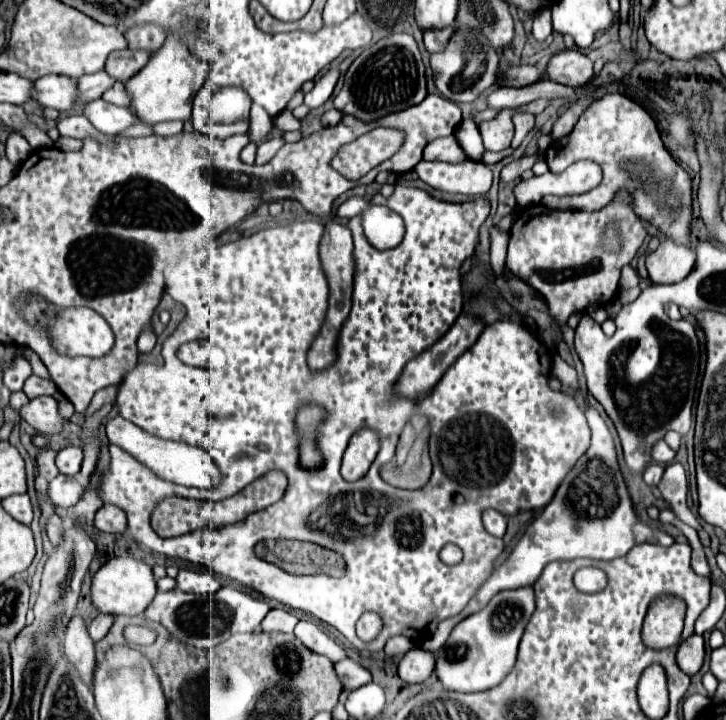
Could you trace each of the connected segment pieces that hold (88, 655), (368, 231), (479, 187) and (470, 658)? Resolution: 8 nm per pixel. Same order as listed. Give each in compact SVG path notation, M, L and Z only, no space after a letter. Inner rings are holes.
M75 612L65 630L65 654L79 670L81 678L91 684L95 668L95 642L91 640L85 620Z
M353 196L337 210L339 218L363 216L363 232L377 250L391 250L399 246L405 234L403 219L386 206L375 205L371 198Z
M421 160L415 166L415 172L425 184L445 192L483 196L491 188L491 170L475 160L465 160L461 164Z
M517 588L517 590L503 590L491 598L491 602L461 620L451 636L447 638L445 646L437 652L437 676L445 690L455 692L481 692L497 686L513 668L517 658L517 646L525 630L525 622L529 622L535 610L535 594L533 588Z

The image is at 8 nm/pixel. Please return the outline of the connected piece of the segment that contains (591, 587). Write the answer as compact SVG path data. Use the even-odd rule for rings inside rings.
M581 568L575 576L575 586L581 592L599 592L607 584L607 576L601 574L599 568Z

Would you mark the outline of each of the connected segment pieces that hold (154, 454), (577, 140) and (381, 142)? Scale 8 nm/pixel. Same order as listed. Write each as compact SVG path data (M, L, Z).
M115 416L107 422L107 438L111 444L123 448L129 452L135 460L139 460L143 466L147 466L155 476L161 480L179 484L179 486L195 486L195 488L211 488L217 486L219 482L219 468L215 466L213 458L209 452L197 446L189 446L185 442L173 442L173 440L163 440L153 434L147 434L139 426L131 424L129 420L123 420L121 416Z
M607 94L595 100L579 118L573 132L553 140L545 152L545 160L553 174L567 170L579 160L595 160L603 168L603 180L597 188L577 196L545 196L543 204L555 210L601 210L611 202L619 188L627 188L635 198L635 212L649 220L669 238L689 244L691 222L691 178L671 158L663 146L661 134L653 118L633 100L623 94Z
M375 128L359 140L345 144L331 160L331 166L347 180L359 180L371 168L393 156L403 144L403 134L391 128Z

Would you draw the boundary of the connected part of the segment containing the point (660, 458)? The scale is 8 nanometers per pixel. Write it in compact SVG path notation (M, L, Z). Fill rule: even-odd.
M659 442L655 448L653 448L653 460L667 466L675 460L675 452L665 444L665 442Z

